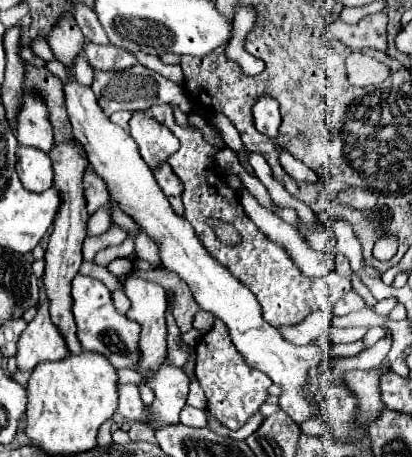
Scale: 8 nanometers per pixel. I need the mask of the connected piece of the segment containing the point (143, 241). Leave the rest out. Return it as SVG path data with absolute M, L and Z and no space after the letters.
M141 232L134 237L135 252L137 255L150 262L155 266L155 269L161 268L162 264L158 255L158 248L152 239L145 233Z

